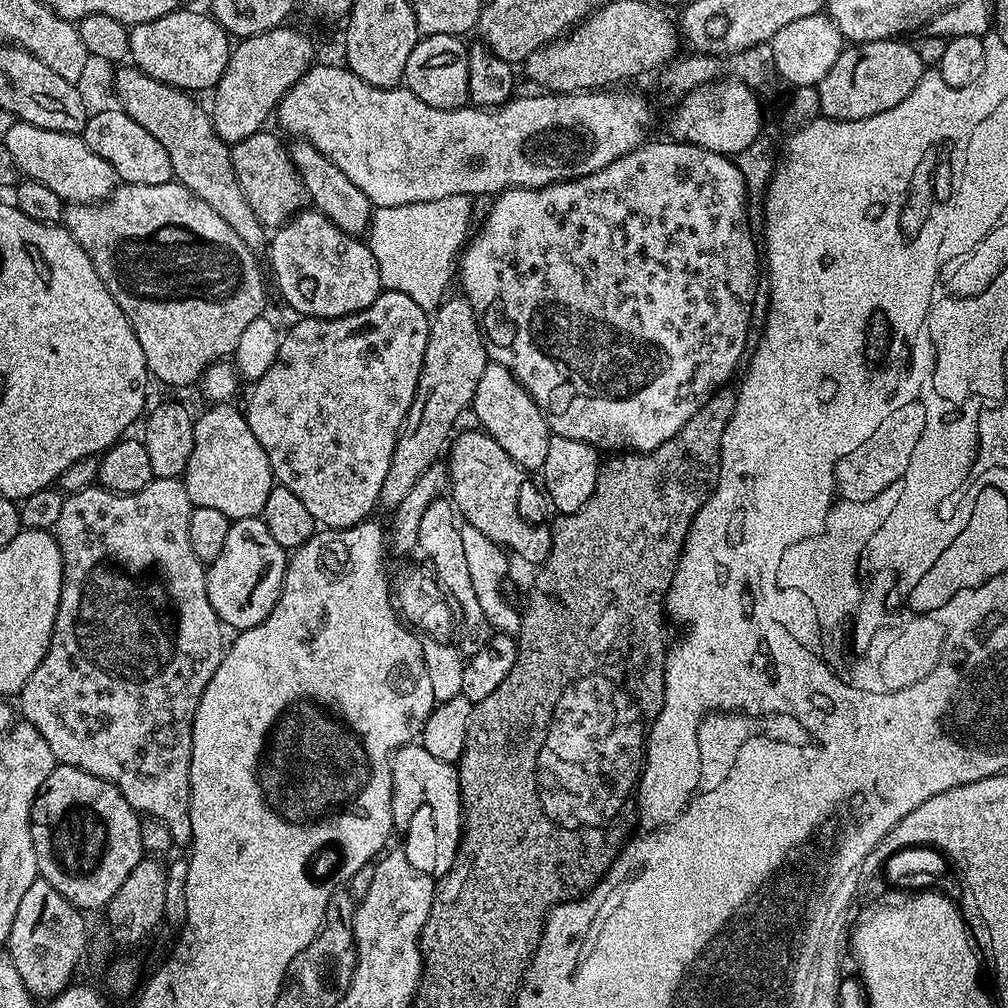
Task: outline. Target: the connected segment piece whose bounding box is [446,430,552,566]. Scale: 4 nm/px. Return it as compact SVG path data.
M457 431L446 452L450 499L457 513L465 525L480 530L513 557L521 556L528 564L543 565L550 554L552 530L548 526L539 528L531 524L520 513L525 469L518 467L514 458L510 458L510 454L506 454L506 450L502 450L502 446L498 446L487 432L475 431Z

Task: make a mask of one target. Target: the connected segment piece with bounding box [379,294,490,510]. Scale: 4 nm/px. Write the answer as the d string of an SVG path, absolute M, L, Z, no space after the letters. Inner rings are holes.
M460 294L453 300L452 297L445 299L429 321L426 354L423 355L414 402L395 442L390 468L382 484L379 501L382 508L396 508L418 478L439 459L438 454L443 453L458 416L471 405L478 379L489 362L479 321L468 300Z

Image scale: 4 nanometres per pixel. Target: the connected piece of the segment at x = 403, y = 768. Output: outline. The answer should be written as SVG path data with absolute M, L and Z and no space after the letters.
M413 742L402 744L392 754L392 807L395 819L401 829L407 830L410 826L412 810L424 808L428 800L434 804L434 810L438 814L444 814L446 822L446 836L448 836L448 846L450 838L454 846L460 846L460 837L464 830L464 808L460 804L460 773L456 764L442 762L442 758L434 758L424 749L423 743Z

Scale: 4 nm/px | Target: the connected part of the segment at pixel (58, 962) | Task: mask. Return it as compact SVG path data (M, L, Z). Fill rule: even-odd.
M38 878L23 895L18 914L14 914L14 926L10 926L6 954L18 970L18 978L22 978L26 990L37 1001L50 1000L73 983L76 963L83 958L88 944L84 916L81 909L62 898L45 880Z

